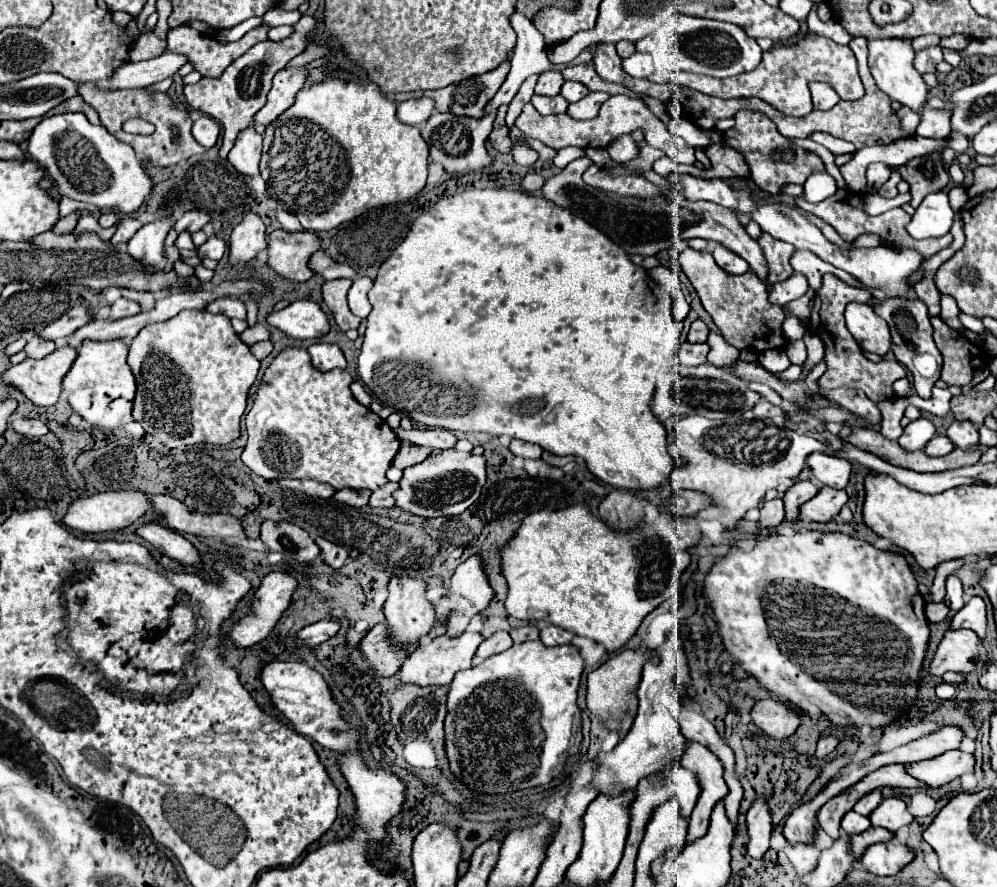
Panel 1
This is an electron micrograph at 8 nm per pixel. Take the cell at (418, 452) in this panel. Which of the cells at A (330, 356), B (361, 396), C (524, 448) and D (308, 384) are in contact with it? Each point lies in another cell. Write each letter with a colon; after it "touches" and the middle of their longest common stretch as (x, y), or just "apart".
A: apart
B: apart
C: apart
D: touches (394, 456)

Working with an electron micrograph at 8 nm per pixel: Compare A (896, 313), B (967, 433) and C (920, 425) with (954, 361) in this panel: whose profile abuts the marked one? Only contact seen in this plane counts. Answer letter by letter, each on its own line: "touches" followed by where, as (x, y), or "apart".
A: touches (936, 346)
B: apart
C: apart

